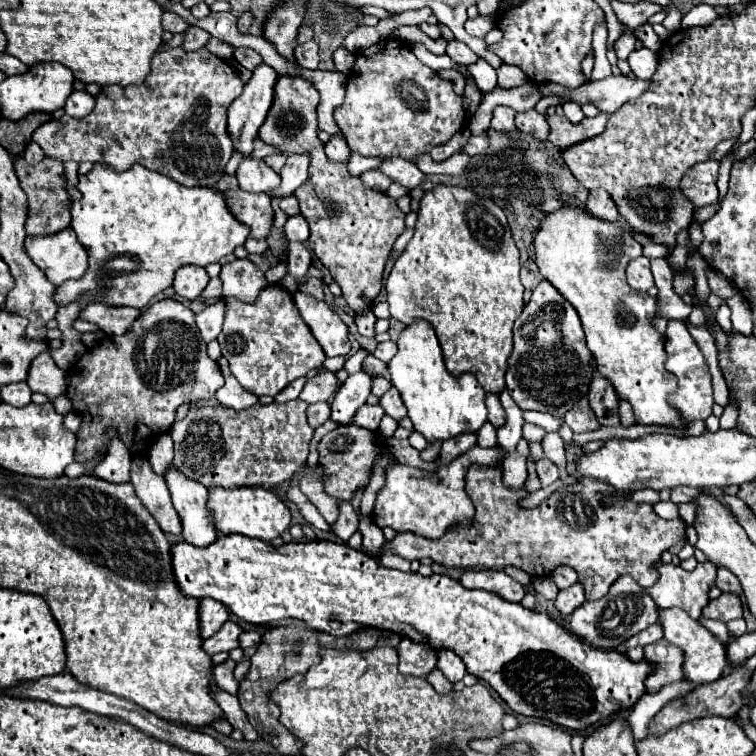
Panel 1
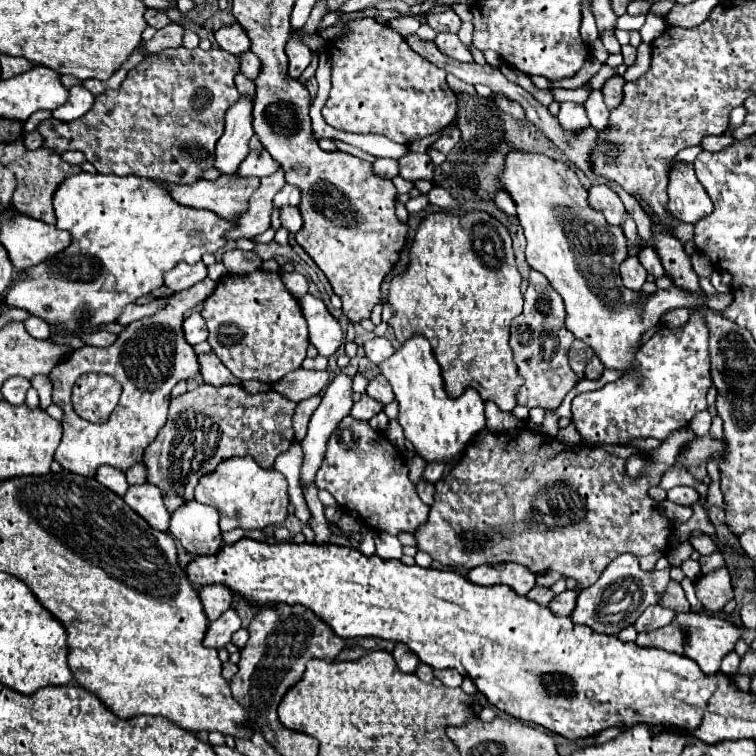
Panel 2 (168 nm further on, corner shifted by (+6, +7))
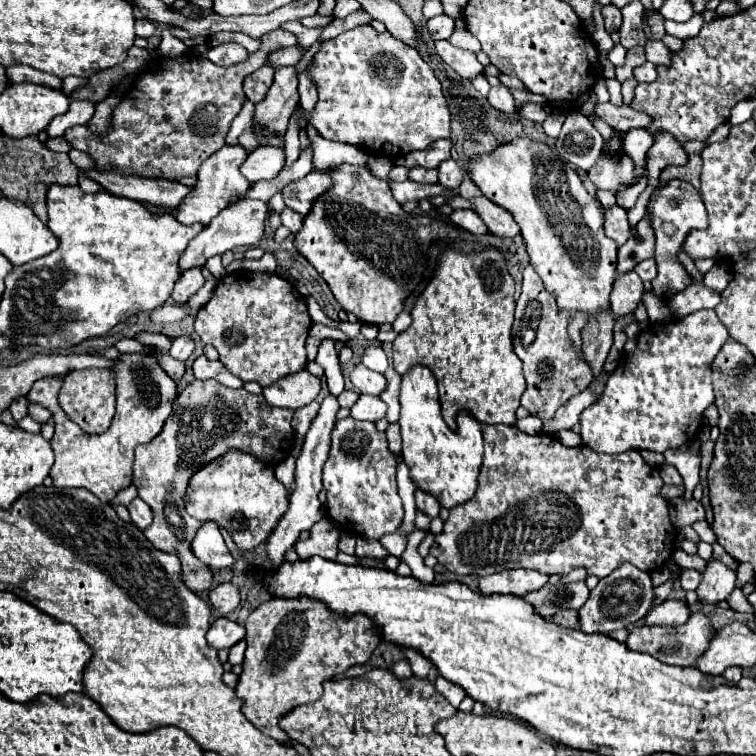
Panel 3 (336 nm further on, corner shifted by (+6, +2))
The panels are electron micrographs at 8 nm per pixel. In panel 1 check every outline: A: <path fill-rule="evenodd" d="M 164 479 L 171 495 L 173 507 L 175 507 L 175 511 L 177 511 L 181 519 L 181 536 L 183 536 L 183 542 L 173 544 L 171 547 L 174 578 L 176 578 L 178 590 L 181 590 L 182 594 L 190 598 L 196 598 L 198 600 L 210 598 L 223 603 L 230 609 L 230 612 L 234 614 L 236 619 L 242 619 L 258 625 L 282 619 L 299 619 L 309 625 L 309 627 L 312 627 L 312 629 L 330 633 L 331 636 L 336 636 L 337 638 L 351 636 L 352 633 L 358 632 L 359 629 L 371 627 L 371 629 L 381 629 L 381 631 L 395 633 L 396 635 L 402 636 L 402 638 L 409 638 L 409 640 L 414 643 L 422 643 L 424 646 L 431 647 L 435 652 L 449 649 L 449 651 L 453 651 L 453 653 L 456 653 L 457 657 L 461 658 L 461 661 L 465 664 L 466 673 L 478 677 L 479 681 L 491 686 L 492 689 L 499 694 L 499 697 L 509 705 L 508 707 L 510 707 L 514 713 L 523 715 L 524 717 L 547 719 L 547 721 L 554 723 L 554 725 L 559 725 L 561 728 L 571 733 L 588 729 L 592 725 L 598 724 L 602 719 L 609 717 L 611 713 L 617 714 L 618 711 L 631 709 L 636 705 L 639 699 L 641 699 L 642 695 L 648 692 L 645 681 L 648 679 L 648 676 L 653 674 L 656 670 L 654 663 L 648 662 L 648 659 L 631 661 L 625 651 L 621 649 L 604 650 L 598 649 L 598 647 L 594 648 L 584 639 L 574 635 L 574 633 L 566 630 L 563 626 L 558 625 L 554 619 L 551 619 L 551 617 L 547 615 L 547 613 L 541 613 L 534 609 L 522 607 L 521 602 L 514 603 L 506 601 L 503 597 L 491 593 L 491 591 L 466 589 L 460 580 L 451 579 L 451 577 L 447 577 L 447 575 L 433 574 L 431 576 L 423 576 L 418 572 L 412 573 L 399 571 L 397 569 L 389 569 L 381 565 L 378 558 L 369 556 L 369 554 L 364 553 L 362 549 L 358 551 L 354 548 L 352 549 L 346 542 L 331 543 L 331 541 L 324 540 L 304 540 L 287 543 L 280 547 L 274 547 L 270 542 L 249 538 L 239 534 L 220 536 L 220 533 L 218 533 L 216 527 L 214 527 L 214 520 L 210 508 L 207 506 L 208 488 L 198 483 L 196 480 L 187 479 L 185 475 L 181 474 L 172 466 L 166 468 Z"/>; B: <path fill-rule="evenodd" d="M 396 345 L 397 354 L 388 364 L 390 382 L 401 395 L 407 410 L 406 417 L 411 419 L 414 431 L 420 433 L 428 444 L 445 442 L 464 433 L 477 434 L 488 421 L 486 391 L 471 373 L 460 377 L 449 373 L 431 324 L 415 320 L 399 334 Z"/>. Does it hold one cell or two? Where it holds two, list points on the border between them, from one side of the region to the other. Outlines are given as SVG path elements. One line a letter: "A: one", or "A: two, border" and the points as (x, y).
A: two, border (219, 535), (213, 542), (204, 547), (183, 542)
B: one

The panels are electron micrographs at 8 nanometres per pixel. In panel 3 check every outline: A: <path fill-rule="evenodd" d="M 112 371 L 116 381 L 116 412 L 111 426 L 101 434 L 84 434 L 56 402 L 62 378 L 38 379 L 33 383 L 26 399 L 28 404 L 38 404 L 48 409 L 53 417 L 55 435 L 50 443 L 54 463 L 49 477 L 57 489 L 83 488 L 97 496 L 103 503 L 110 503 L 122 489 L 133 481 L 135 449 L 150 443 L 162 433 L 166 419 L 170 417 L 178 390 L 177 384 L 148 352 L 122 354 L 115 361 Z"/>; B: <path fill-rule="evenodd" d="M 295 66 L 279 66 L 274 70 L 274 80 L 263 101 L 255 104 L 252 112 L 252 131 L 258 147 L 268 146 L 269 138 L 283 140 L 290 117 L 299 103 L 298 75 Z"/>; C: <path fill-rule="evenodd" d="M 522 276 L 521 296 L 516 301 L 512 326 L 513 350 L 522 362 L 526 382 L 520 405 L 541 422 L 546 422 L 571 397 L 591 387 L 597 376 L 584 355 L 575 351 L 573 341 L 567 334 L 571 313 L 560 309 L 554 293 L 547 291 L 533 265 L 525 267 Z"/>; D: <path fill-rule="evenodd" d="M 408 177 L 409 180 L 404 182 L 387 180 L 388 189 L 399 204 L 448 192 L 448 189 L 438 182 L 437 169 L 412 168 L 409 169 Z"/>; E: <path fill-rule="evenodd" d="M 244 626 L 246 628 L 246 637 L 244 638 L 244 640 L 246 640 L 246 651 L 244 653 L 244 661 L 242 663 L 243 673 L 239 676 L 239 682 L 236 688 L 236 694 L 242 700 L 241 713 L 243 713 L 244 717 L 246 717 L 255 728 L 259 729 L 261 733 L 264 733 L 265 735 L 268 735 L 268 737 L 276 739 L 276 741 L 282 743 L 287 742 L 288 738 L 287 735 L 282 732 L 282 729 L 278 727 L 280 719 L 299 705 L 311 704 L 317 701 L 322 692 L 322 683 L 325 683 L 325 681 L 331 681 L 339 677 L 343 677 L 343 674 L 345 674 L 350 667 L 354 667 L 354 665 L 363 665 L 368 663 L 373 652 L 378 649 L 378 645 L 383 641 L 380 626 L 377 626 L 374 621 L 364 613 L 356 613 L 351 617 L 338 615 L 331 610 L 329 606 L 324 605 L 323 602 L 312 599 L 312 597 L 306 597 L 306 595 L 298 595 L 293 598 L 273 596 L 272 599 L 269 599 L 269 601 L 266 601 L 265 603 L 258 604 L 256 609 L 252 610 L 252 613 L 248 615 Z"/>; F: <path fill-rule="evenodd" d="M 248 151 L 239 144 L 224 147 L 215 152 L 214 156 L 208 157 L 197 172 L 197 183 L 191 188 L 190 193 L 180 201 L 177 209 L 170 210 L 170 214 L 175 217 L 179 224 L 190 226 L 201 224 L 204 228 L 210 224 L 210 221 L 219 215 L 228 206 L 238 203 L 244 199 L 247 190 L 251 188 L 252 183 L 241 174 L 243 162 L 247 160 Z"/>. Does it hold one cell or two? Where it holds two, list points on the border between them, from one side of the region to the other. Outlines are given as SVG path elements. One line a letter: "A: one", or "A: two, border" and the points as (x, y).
A: one
B: one
C: one
D: two, border (409, 180), (426, 184), (438, 182)
E: one
F: one

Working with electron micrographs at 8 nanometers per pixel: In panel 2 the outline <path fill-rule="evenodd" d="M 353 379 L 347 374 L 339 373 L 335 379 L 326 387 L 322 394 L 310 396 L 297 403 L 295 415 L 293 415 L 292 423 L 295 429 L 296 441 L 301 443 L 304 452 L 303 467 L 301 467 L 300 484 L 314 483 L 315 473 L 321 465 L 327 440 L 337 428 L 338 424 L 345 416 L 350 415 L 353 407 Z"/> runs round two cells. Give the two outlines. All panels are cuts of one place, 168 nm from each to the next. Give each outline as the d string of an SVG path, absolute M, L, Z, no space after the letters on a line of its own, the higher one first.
M339 373L335 379L322 392L322 399L319 403L315 413L311 416L309 422L308 432L301 442L301 447L304 452L303 467L301 467L300 484L304 486L305 483L314 483L315 473L321 465L327 440L337 428L338 424L345 416L350 415L350 410L353 407L354 401L351 400L353 396L353 379L347 374Z
M317 394L297 403L295 415L293 415L292 419L293 429L295 429L296 441L299 441L301 443L303 441L303 438L305 438L305 435L308 432L311 416L318 408L321 399L322 395Z

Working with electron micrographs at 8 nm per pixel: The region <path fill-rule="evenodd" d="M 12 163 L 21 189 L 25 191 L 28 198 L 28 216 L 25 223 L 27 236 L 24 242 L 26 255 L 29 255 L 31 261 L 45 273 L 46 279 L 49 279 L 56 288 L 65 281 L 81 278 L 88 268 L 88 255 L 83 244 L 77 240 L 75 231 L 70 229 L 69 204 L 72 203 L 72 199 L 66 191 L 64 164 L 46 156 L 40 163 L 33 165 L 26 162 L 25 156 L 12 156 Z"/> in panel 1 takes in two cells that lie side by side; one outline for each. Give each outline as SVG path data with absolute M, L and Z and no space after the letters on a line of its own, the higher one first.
M12 156L12 163L21 189L28 198L28 216L25 223L27 236L51 235L70 228L69 204L72 199L66 191L64 164L46 156L40 163L33 165L26 162L25 156Z
M70 228L51 235L26 236L24 246L26 255L56 288L87 271L87 250Z

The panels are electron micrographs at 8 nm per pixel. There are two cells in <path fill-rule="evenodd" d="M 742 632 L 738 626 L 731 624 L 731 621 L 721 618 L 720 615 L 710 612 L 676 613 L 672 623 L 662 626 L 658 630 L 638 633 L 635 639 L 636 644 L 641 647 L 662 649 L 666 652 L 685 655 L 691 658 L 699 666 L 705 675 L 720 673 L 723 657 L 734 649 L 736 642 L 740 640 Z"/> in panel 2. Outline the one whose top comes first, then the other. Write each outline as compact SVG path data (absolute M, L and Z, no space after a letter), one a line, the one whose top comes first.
M710 612L676 613L672 625L679 625L684 632L684 655L696 662L699 669L709 676L720 673L723 657L731 652L736 642L742 638L742 632L738 626L731 624L731 621L728 622L725 618L721 618L720 615L710 614Z
M672 623L655 631L638 633L635 642L641 647L657 648L684 655L684 632L679 625Z

